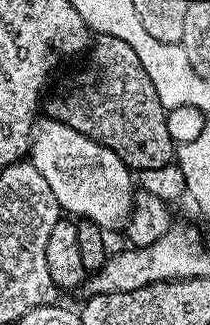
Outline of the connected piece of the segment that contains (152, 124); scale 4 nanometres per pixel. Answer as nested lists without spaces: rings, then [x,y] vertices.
[[[100,33],[88,50],[89,57],[94,77],[78,77],[63,91],[62,97],[47,100],[45,116],[108,147],[131,171],[171,164],[176,144],[168,133],[168,111],[160,103],[156,87],[152,87],[151,73],[144,71],[144,63],[140,63],[136,51],[124,39]]]

